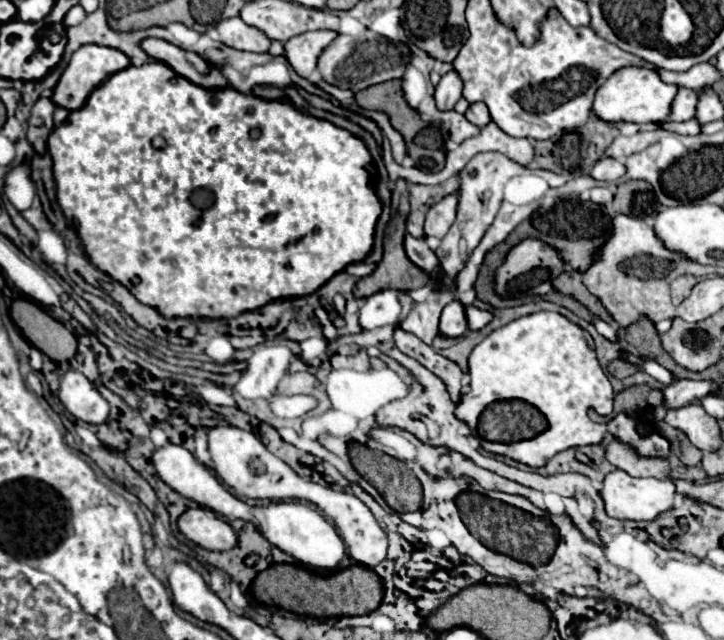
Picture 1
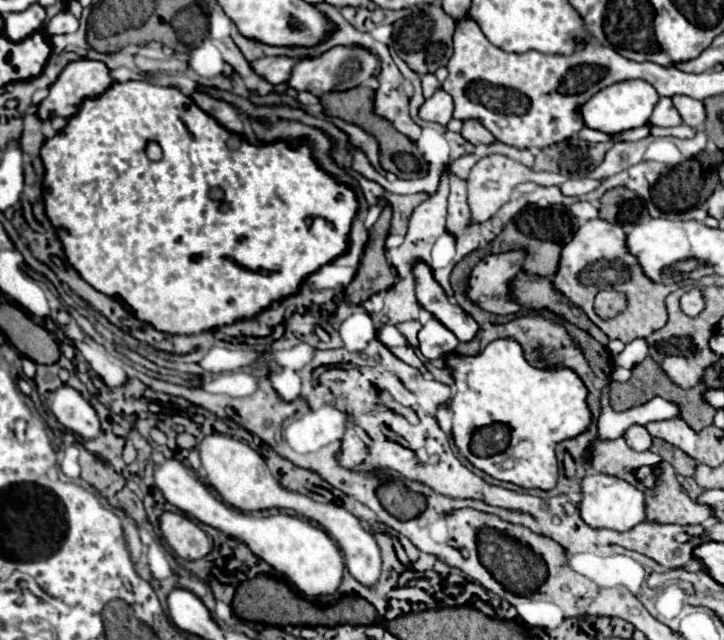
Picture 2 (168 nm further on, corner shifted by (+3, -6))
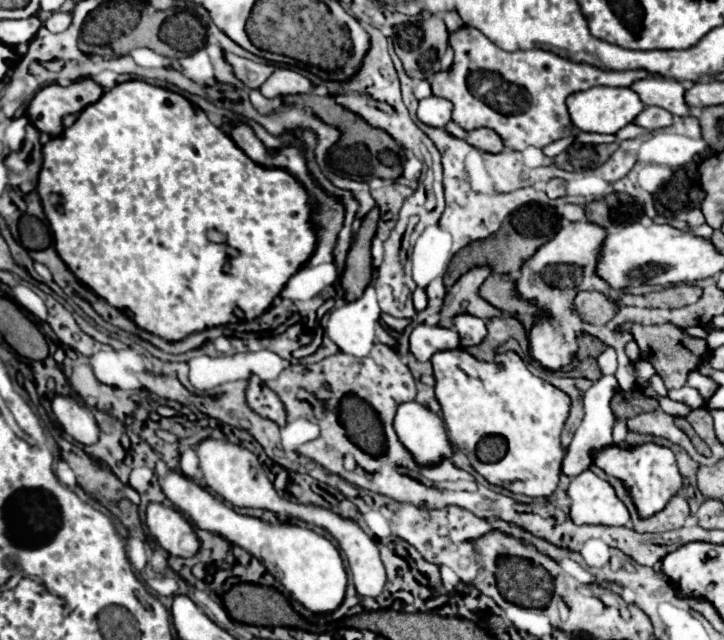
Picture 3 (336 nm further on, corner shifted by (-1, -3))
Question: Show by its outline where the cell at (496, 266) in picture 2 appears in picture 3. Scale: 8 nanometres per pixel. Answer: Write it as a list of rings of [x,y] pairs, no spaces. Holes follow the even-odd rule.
[[[474,266],[470,268],[458,282],[456,282],[456,292],[450,296],[450,300],[444,302],[442,308],[442,320],[440,326],[444,328],[454,328],[452,318],[456,314],[472,314],[472,316],[480,316],[482,320],[486,318],[494,318],[494,316],[502,316],[504,312],[500,312],[496,306],[488,304],[488,300],[484,300],[480,296],[480,286],[484,284],[484,280],[492,274],[490,266]]]

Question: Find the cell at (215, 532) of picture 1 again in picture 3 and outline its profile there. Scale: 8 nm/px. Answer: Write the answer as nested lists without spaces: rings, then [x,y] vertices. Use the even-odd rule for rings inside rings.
[[[148,504],[146,526],[156,542],[172,556],[192,558],[200,550],[200,540],[192,524],[176,510],[164,504]]]

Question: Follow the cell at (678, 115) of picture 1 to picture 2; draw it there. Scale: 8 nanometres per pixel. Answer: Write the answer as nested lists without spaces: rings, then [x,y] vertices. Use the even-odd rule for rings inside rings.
[[[660,97],[660,103],[656,103],[656,111],[652,111],[652,119],[648,119],[648,123],[658,127],[676,127],[682,123],[682,119],[674,109],[670,97]]]

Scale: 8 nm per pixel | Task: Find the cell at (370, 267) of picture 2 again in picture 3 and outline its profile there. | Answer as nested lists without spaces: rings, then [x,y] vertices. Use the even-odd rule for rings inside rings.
[[[374,208],[360,226],[360,232],[348,252],[346,258],[346,268],[342,274],[342,288],[344,288],[344,298],[350,300],[358,300],[364,290],[368,288],[372,274],[374,274],[374,260],[372,260],[372,238],[376,234],[378,228],[378,220],[380,220],[380,210]]]

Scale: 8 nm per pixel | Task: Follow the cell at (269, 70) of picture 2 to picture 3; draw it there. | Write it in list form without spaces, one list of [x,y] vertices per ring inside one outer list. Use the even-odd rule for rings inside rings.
[[[226,54],[228,62],[234,66],[236,76],[248,86],[248,88],[260,88],[274,72],[272,64],[260,64],[254,60],[246,60],[234,54]]]

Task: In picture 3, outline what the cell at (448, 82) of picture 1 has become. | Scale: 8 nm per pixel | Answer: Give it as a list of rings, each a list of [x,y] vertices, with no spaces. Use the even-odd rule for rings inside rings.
[[[440,96],[424,98],[418,104],[418,118],[428,126],[444,128],[452,118],[452,102]]]

